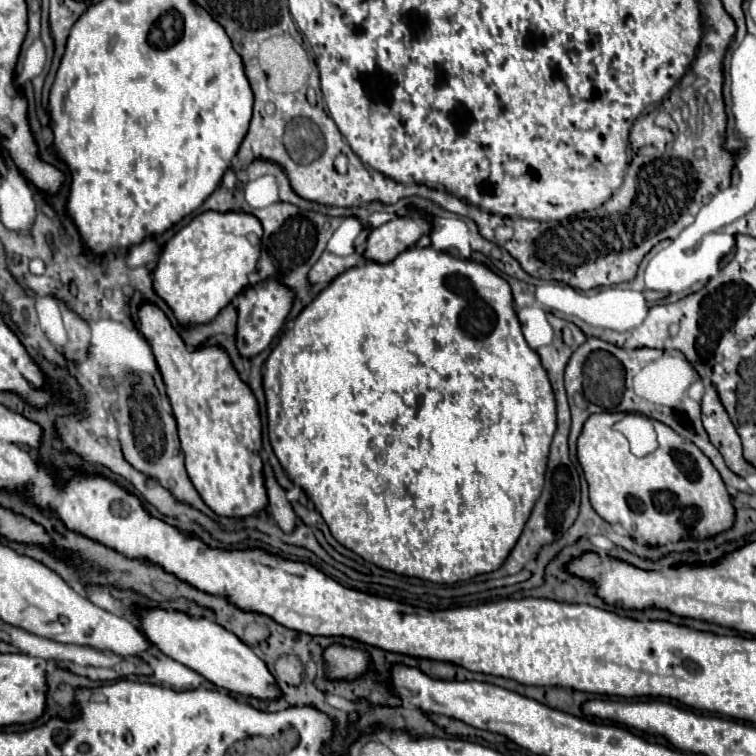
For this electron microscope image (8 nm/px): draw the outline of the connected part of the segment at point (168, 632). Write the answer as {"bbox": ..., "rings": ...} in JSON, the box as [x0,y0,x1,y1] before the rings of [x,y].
{"bbox":[142,609,282,701],"rings":[[[154,609],[142,613],[142,631],[164,655],[194,669],[216,687],[222,687],[230,693],[240,693],[246,697],[268,701],[280,699],[282,695],[268,665],[258,655],[254,655],[254,651],[248,645],[244,645],[234,633],[226,631],[214,621],[194,621],[184,613],[168,613],[162,609]]]}

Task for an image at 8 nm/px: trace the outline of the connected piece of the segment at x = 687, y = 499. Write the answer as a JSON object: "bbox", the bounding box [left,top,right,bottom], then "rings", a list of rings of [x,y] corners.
{"bbox":[578,413,736,547],"rings":[[[620,413],[590,415],[578,437],[578,461],[584,469],[590,487],[590,503],[604,521],[622,525],[636,543],[646,543],[650,547],[662,543],[676,543],[680,539],[692,539],[692,537],[696,541],[710,539],[734,525],[736,509],[732,505],[732,497],[726,491],[720,473],[714,469],[710,459],[696,445],[684,443],[682,437],[674,433],[668,425],[652,421],[658,433],[660,447],[656,449],[656,453],[640,459],[630,453],[628,439],[618,429],[614,429],[614,423],[620,419],[622,419]]]}

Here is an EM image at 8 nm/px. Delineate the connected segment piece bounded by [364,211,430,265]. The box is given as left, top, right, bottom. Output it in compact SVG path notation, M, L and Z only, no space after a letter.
M408 211L404 217L388 221L370 231L364 257L368 261L378 261L382 265L390 263L398 253L410 249L422 235L428 233L430 221L418 211Z

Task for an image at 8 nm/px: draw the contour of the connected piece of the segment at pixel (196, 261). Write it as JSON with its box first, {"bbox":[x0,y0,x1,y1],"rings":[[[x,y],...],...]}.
{"bbox":[152,211,262,327],"rings":[[[234,211],[200,213],[166,243],[152,279],[156,295],[166,301],[166,305],[172,309],[180,325],[192,327],[192,325],[210,323],[248,285],[248,275],[256,269],[258,263],[260,239],[262,239],[262,225],[256,217],[248,213],[234,213]]]}

